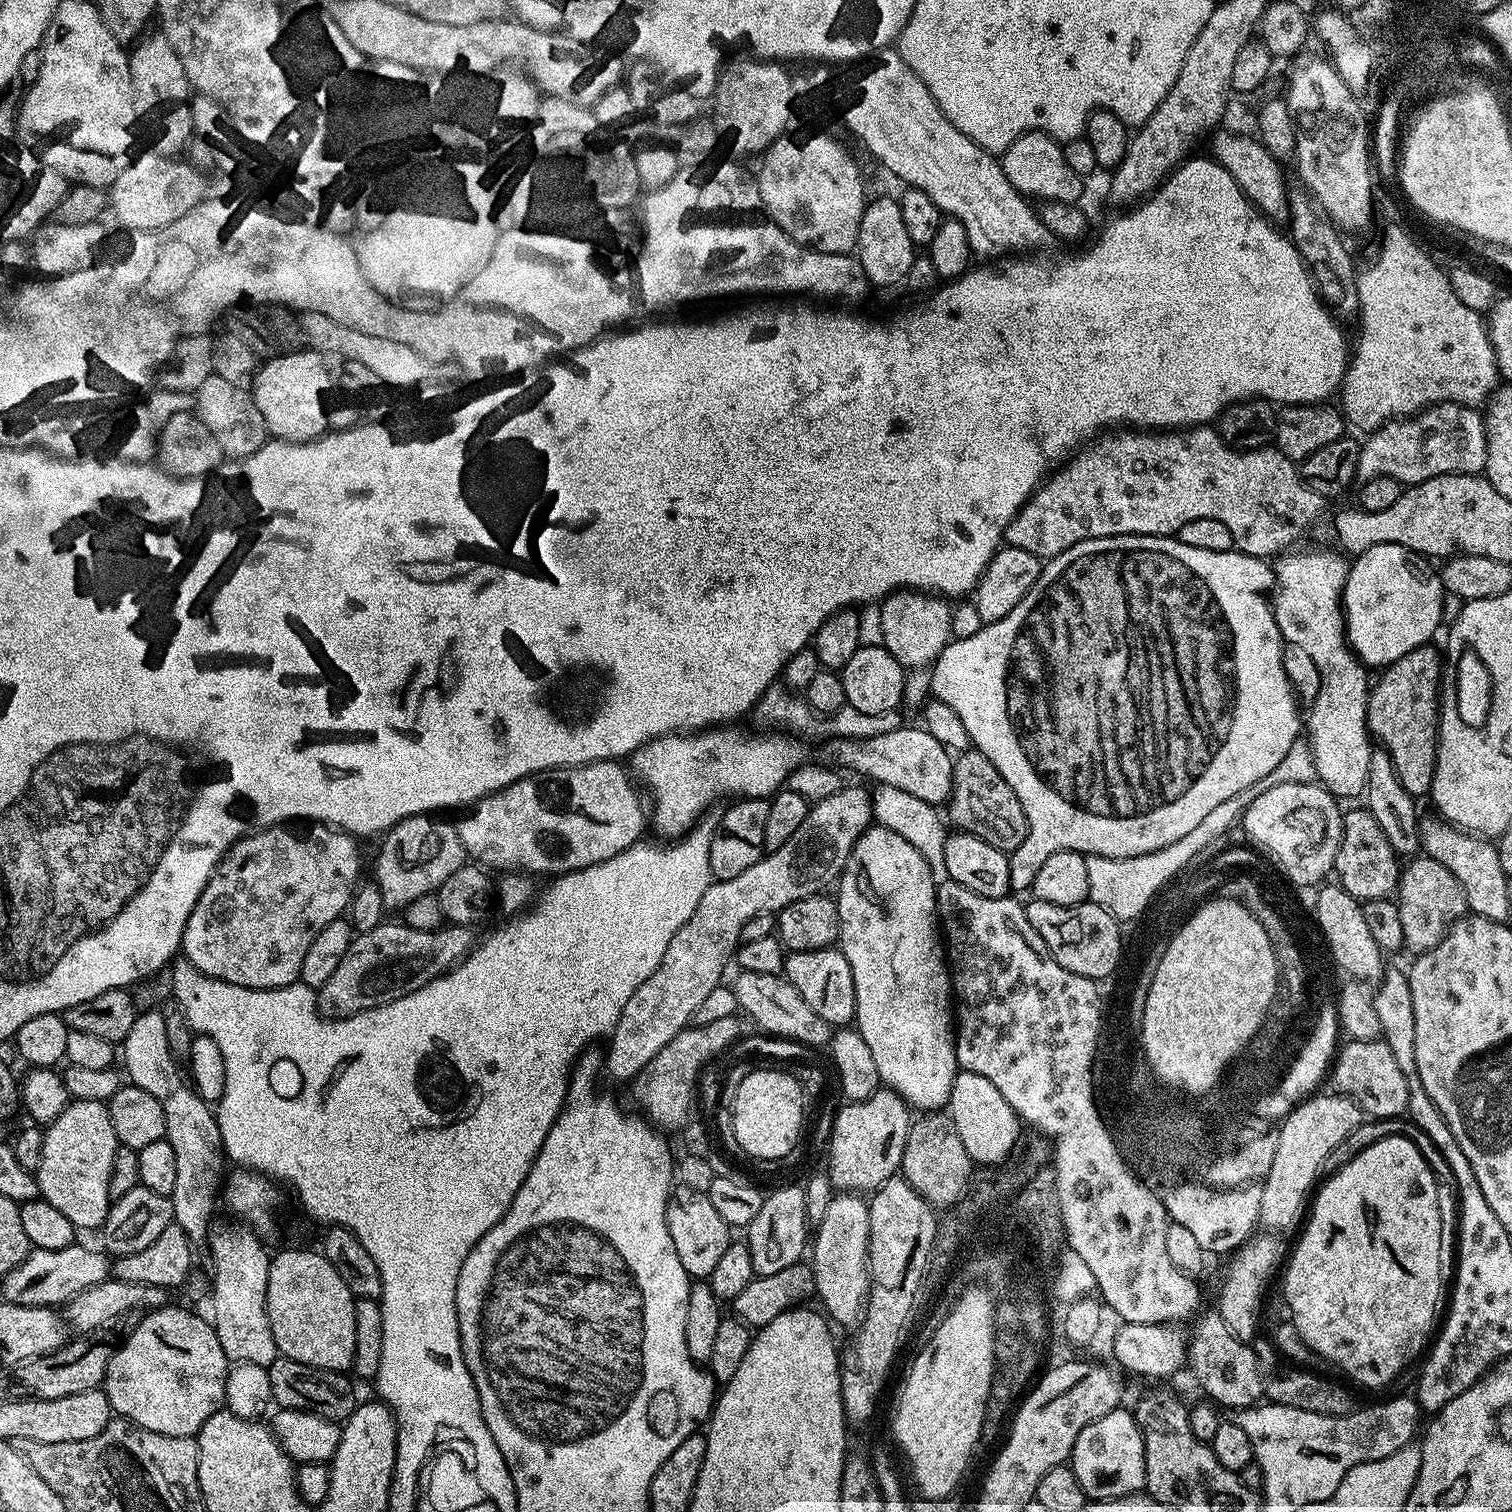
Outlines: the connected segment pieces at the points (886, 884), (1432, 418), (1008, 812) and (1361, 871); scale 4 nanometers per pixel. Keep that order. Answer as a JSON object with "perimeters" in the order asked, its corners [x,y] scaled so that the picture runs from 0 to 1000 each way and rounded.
{"perimeters":[[[[569,557],[565,560],[560,573],[554,580],[554,587],[552,590],[552,595],[554,599],[554,607],[556,608],[554,624],[560,631],[560,634],[562,636],[562,642],[565,644],[565,657],[566,658],[566,674],[565,677],[570,687],[572,687],[573,692],[575,692],[579,704],[581,705],[583,715],[591,722],[593,722],[598,727],[598,729],[604,733],[608,733],[606,734],[609,736],[618,735],[626,731],[634,708],[628,641],[622,628],[622,630],[619,628],[619,624],[621,625],[623,622],[622,617],[620,616],[620,604],[619,602],[619,586],[620,583],[615,578],[615,573],[610,567],[610,565],[607,565],[607,562],[604,562],[604,560],[597,557],[590,558],[593,558],[573,558],[573,557]]],[[[948,267],[935,275],[919,278],[911,283],[899,294],[899,302],[897,311],[897,318],[901,319],[909,315],[919,315],[929,321],[936,321],[941,317],[949,315],[968,313],[975,315],[981,312],[983,308],[983,292],[984,288],[981,284],[981,275],[976,269],[970,267]]],[[[638,496],[632,501],[630,507],[630,524],[627,526],[626,535],[626,542],[630,542],[629,547],[636,550],[641,550],[642,553],[649,554],[660,563],[669,565],[676,560],[680,553],[679,538],[676,536],[676,530],[673,530],[673,525],[668,522],[668,517],[660,512],[657,504],[652,501],[652,499],[645,496]]],[[[904,534],[894,534],[888,538],[888,552],[882,572],[882,579],[890,591],[900,597],[903,595],[917,595],[923,591],[926,584],[927,572],[919,554],[914,552],[914,546]]]]}

